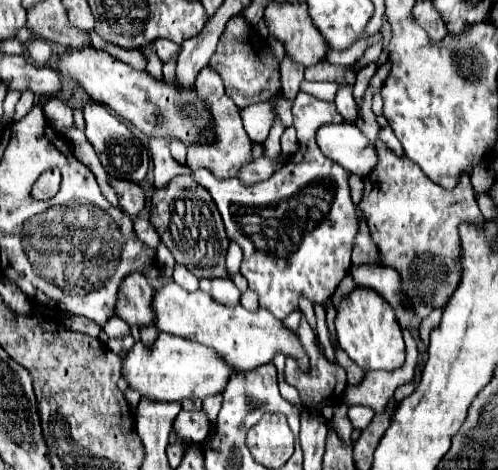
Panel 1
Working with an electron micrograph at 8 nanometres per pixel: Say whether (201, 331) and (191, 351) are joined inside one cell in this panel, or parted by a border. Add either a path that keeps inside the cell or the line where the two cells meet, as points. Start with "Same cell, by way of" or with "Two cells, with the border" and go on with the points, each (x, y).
Two cells, with the border (160, 331), (176, 334), (181, 338), (194, 340), (199, 342), (199, 344), (203, 344), (203, 346), (212, 348), (234, 370)

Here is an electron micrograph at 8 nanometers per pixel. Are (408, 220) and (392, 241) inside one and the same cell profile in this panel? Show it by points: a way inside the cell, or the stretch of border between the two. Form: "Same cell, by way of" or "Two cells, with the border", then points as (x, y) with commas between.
Same cell, by way of (396, 226)

